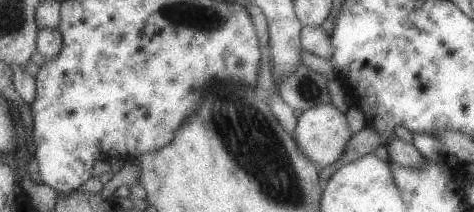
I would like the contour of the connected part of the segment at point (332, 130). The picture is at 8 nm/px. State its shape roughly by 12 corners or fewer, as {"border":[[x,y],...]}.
{"border":[[333,103],[302,112],[293,133],[319,169],[336,163],[352,137]]}

